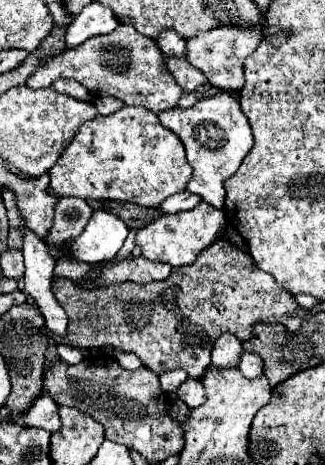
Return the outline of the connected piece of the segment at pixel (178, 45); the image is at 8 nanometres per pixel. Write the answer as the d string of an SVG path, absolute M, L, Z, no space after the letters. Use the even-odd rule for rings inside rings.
M164 31L156 43L166 57L186 57L186 41L182 41L174 31Z

